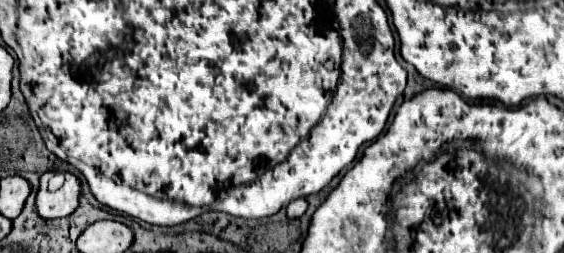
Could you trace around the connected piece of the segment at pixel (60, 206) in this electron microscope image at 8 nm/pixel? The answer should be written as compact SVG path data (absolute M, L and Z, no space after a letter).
M64 172L64 186L56 192L48 192L48 174L40 176L40 188L36 192L36 212L44 220L56 220L70 216L80 202L80 182L74 174Z

